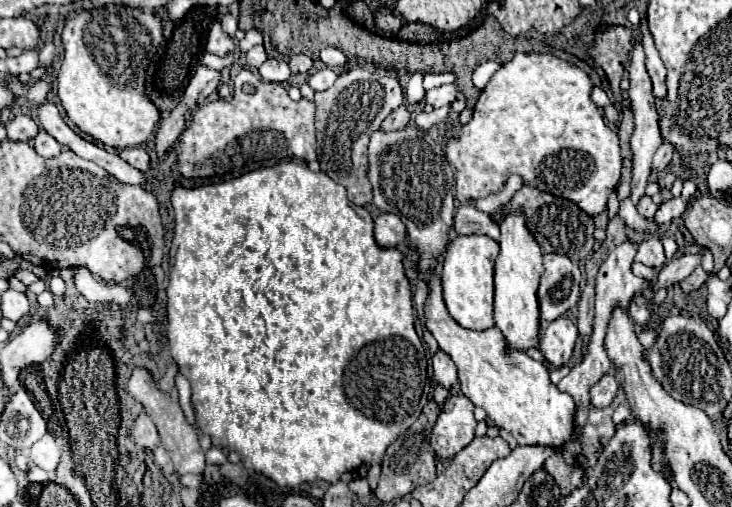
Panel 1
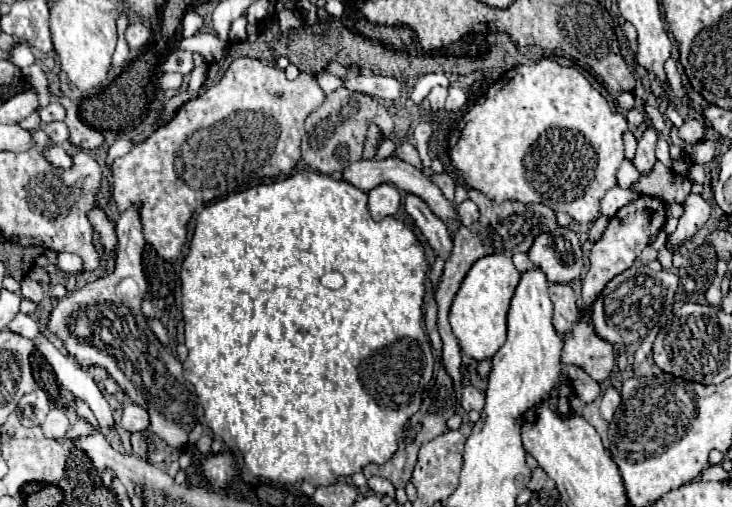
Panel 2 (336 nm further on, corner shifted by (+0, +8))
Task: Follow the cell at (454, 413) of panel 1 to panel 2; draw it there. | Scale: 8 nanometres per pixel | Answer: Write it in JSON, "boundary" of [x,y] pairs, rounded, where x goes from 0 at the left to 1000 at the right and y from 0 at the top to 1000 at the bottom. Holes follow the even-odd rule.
{"boundary":[[[634,761],[634,769],[631,769],[631,805],[637,813],[642,813],[642,809],[656,813],[661,805],[661,773],[656,773],[648,761]]]}

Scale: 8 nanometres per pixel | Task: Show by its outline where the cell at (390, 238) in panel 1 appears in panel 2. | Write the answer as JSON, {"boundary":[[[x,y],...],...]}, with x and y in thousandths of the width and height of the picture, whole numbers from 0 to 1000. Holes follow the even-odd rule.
{"boundary":[[[519,363],[503,379],[503,414],[511,434],[522,434],[525,426],[538,426],[546,410],[544,371],[536,363]]]}

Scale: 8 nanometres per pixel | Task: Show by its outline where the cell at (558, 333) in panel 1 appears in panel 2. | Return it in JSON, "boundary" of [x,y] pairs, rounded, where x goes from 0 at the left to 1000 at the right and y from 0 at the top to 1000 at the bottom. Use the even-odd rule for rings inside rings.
{"boundary":[[[754,560],[749,568],[749,580],[757,596],[754,639],[762,659],[773,659],[781,647],[781,639],[790,631],[787,580],[776,560]]]}

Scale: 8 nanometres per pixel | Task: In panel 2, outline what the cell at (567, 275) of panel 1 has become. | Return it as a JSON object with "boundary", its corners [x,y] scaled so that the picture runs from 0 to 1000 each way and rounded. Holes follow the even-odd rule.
{"boundary":[[[757,450],[757,458],[740,458],[730,469],[730,481],[721,497],[724,517],[738,529],[751,560],[776,560],[787,544],[792,544],[795,533],[795,489],[790,477],[790,465],[781,450]]]}

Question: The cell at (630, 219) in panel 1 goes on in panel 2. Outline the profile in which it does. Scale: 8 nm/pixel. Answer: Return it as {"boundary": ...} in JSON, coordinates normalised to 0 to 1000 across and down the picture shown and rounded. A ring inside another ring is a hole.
{"boundary":[[[943,381],[936,394],[933,424],[928,430],[923,454],[914,464],[918,481],[937,481],[970,430],[970,402],[956,383]]]}

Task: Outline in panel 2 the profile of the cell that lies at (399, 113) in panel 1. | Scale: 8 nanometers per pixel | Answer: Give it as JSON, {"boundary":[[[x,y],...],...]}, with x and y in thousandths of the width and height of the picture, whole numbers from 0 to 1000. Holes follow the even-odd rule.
{"boundary":[[[508,245],[508,249],[503,252],[500,284],[497,284],[497,300],[495,300],[495,308],[497,308],[500,316],[508,316],[511,304],[514,304],[514,292],[516,292],[516,264],[519,264],[519,252],[516,252],[514,245]]]}

